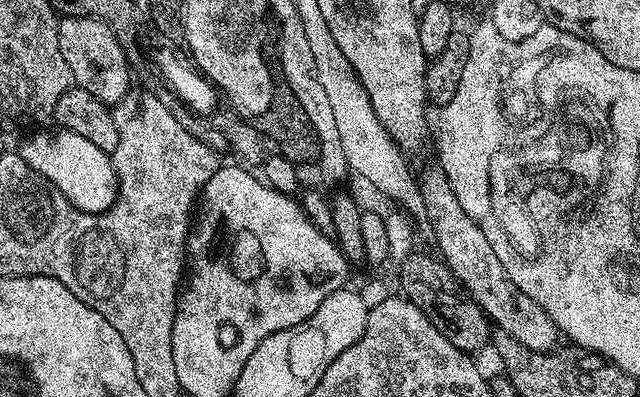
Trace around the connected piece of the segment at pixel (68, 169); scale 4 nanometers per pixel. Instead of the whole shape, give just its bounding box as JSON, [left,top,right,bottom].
[17,128,118,214]

